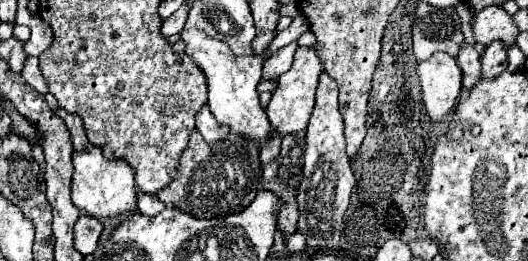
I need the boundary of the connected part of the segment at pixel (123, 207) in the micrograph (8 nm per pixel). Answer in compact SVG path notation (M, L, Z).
M87 144L81 152L73 154L73 182L71 182L71 198L73 204L95 218L111 218L117 214L133 212L137 206L135 198L135 174L131 168L115 168L113 162L103 158L103 150L99 146Z

